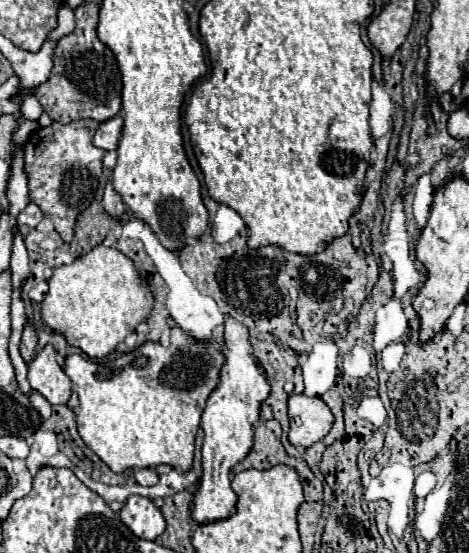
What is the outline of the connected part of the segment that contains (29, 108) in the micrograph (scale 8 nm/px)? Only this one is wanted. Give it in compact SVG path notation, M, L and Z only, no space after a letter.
M27 93L23 95L23 105L21 105L21 117L23 119L29 119L29 121L37 121L41 117L43 109L39 105L39 101L35 99L33 93Z

